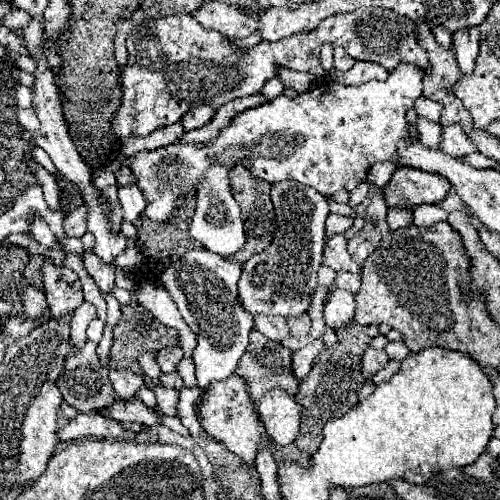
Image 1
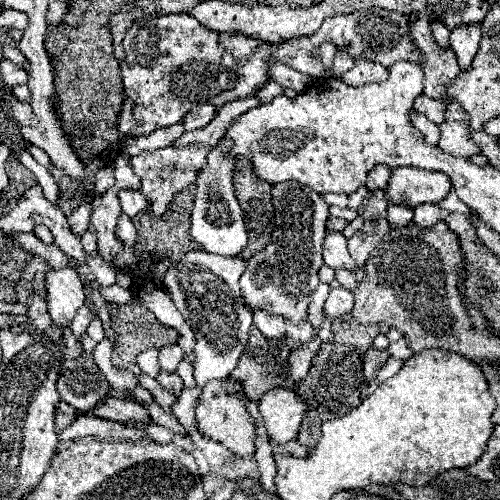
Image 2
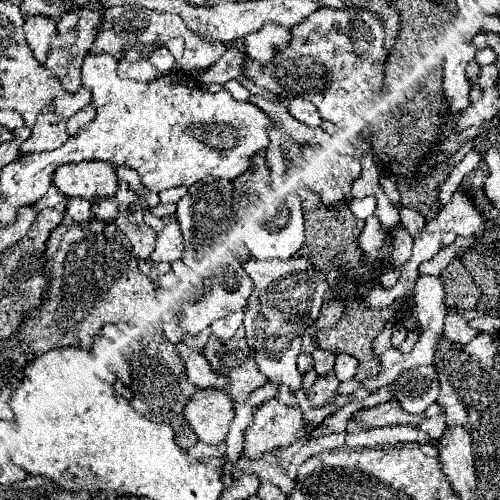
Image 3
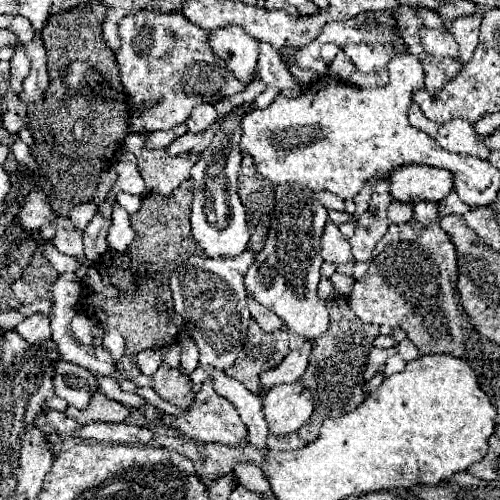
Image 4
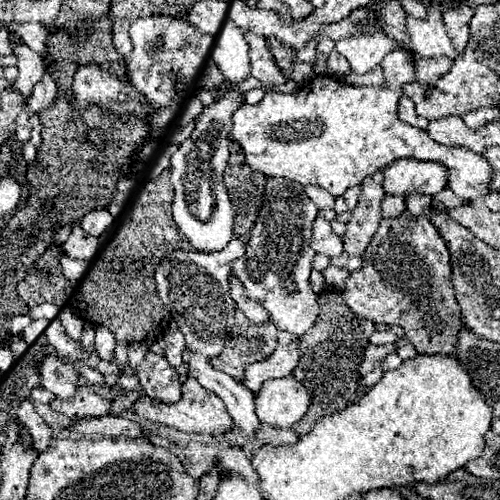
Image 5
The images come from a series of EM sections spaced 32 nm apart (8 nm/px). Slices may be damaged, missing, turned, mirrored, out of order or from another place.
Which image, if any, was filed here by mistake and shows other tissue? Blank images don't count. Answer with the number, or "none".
none

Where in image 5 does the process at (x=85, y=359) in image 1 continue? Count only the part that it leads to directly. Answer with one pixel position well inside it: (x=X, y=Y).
(x=62, y=379)

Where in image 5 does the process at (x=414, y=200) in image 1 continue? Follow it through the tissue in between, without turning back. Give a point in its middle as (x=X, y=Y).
(x=404, y=177)

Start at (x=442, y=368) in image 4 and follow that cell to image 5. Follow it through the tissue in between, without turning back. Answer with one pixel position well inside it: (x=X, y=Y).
(x=422, y=421)

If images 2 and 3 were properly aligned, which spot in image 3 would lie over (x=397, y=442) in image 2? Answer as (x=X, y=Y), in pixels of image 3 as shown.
(x=97, y=447)

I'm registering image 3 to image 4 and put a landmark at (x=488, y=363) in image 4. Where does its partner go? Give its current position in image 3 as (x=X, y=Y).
(x=16, y=358)

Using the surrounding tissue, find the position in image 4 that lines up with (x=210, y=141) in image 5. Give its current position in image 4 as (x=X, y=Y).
(x=225, y=150)

